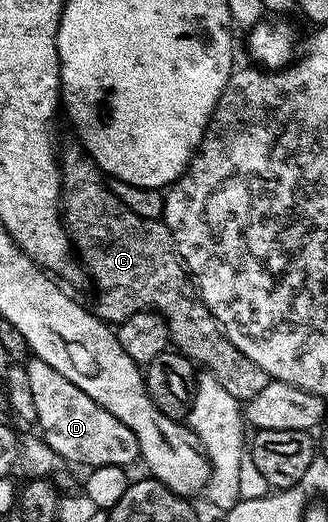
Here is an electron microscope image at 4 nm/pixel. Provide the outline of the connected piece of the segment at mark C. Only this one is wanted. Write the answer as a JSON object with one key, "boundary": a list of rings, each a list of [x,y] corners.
{"boundary":[[[83,147],[76,148],[69,149],[66,153],[64,150],[63,153],[63,193],[68,198],[63,205],[63,217],[79,250],[80,260],[83,265],[85,260],[86,267],[93,272],[93,277],[97,280],[97,316],[103,321],[120,323],[136,313],[149,310],[160,313],[167,323],[169,340],[176,352],[189,358],[194,366],[200,367],[204,372],[215,375],[215,379],[219,379],[219,383],[223,383],[223,387],[237,401],[244,403],[255,399],[255,395],[259,395],[259,391],[263,391],[263,387],[267,387],[271,380],[267,371],[251,363],[251,359],[247,359],[247,355],[243,355],[239,347],[235,347],[225,338],[220,323],[214,319],[205,302],[201,300],[196,284],[185,268],[185,262],[178,257],[177,245],[164,220],[143,219],[135,215],[131,207],[127,207],[113,194],[112,188],[107,184],[106,174],[101,172],[95,158]]]}

